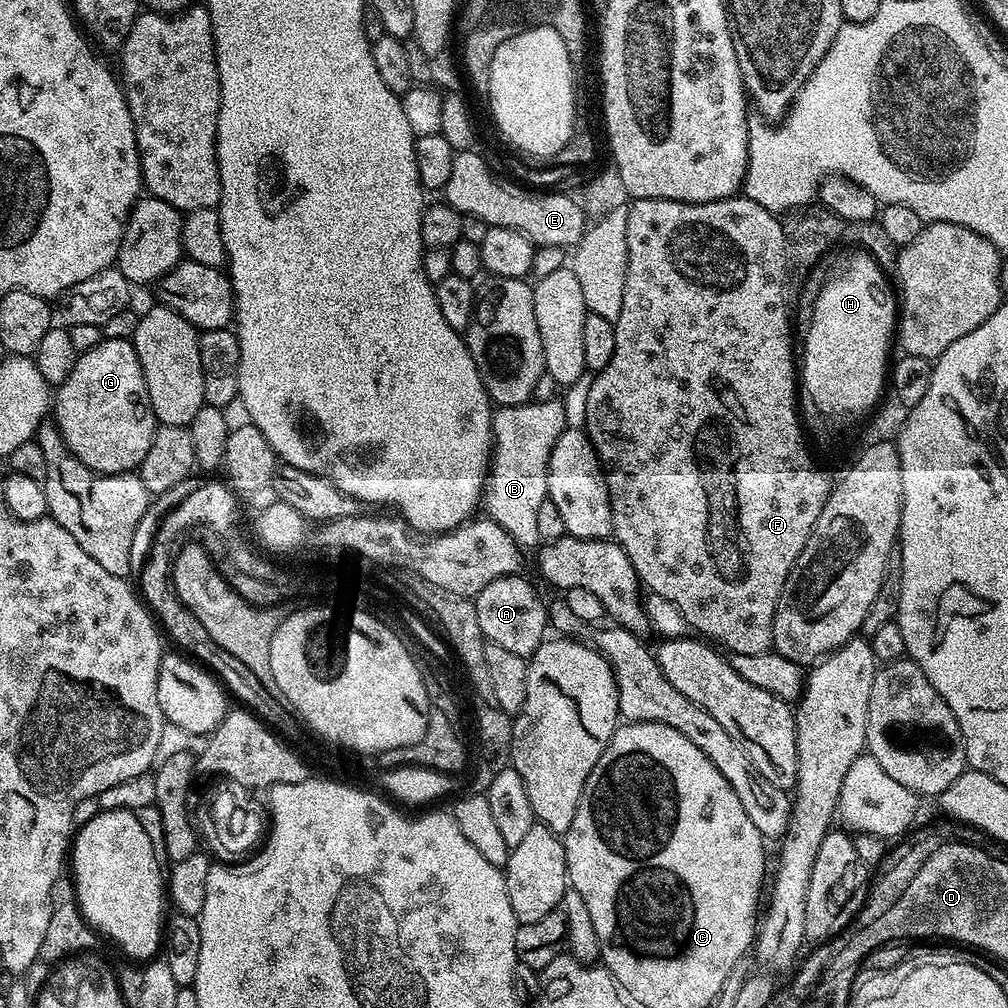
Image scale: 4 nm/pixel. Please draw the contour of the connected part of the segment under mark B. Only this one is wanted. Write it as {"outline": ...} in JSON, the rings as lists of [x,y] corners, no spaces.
{"outline":[[[532,400],[514,408],[497,407],[492,414],[490,471],[482,497],[487,519],[515,538],[521,549],[535,549],[541,543],[538,534],[538,506],[548,499],[548,463],[554,442],[564,433],[564,401]]]}

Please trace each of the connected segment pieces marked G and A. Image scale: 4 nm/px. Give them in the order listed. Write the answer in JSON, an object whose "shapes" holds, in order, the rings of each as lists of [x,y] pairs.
{"shapes":[[[[101,339],[94,350],[79,353],[74,370],[70,370],[66,382],[55,389],[54,412],[55,408],[54,423],[62,434],[64,445],[76,455],[78,462],[95,472],[104,472],[107,476],[139,469],[158,427],[156,415],[148,401],[146,378],[142,374],[136,347],[131,340]]],[[[513,574],[503,576],[490,586],[486,586],[477,594],[474,599],[478,610],[478,626],[482,626],[482,634],[485,641],[492,641],[502,646],[505,650],[510,650],[511,654],[530,658],[536,653],[536,647],[543,644],[546,639],[544,631],[550,628],[550,608],[544,605],[544,600],[540,597],[540,592],[528,580],[523,580],[523,575]]]]}

